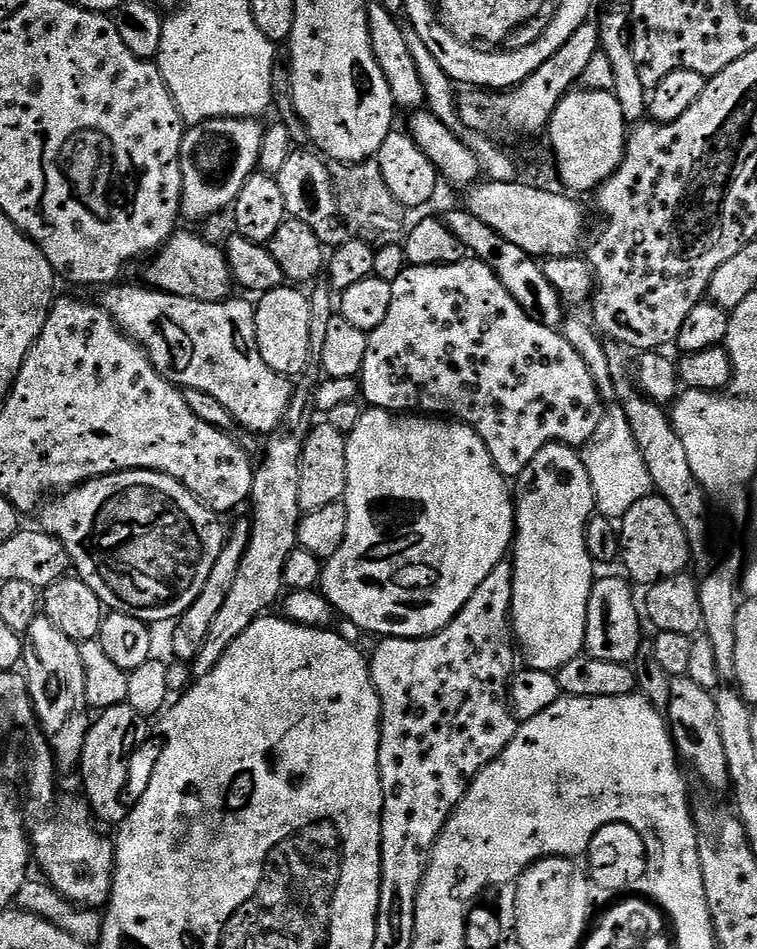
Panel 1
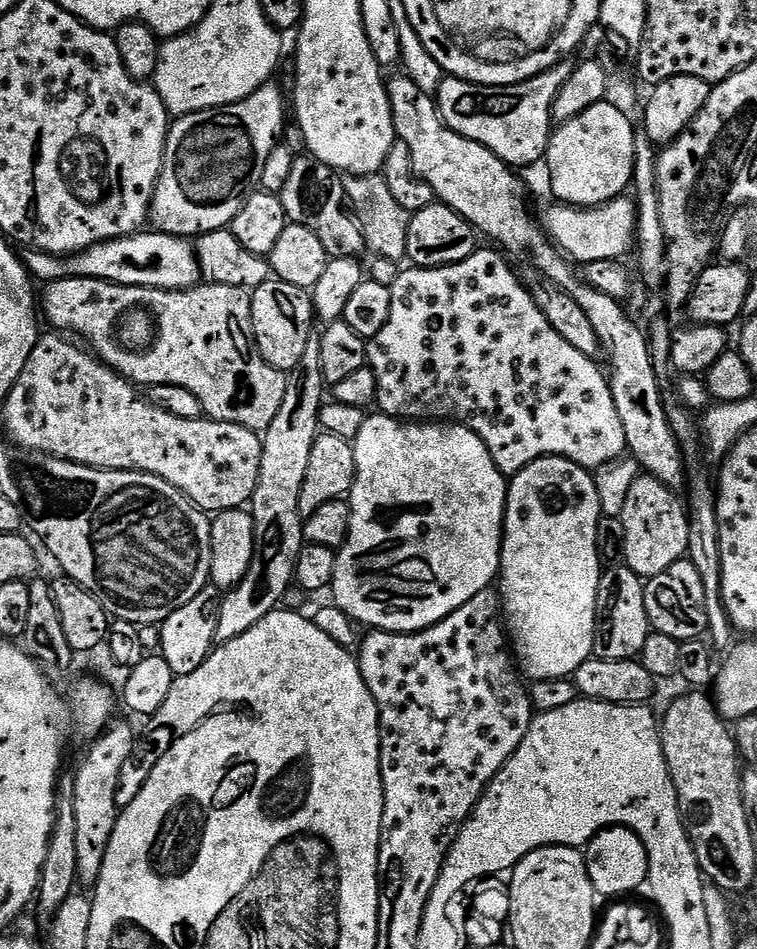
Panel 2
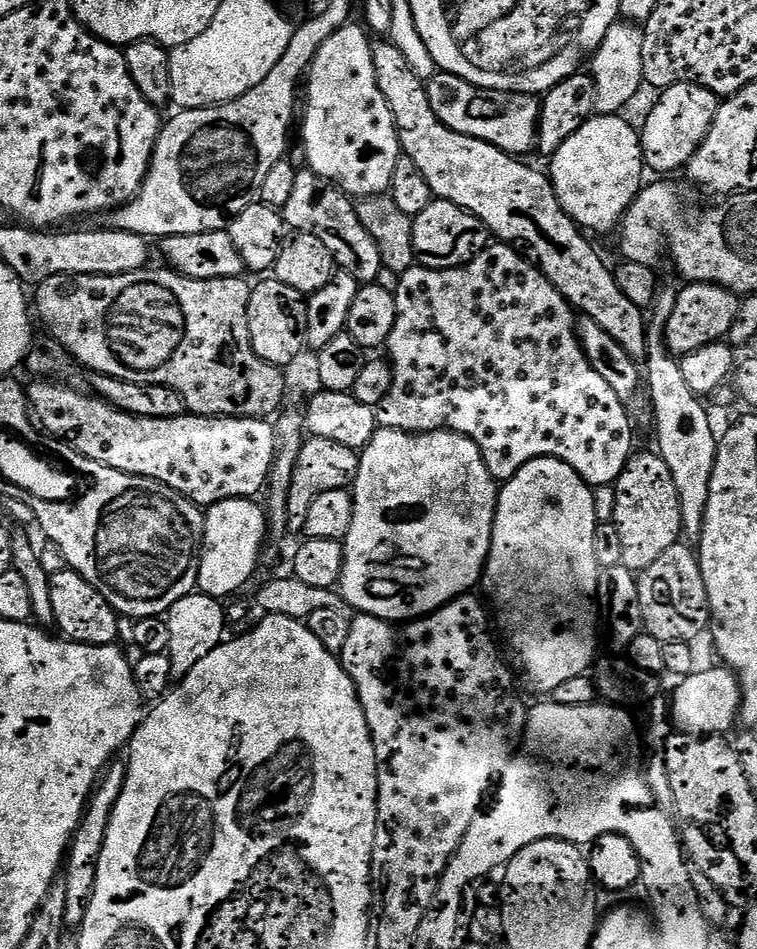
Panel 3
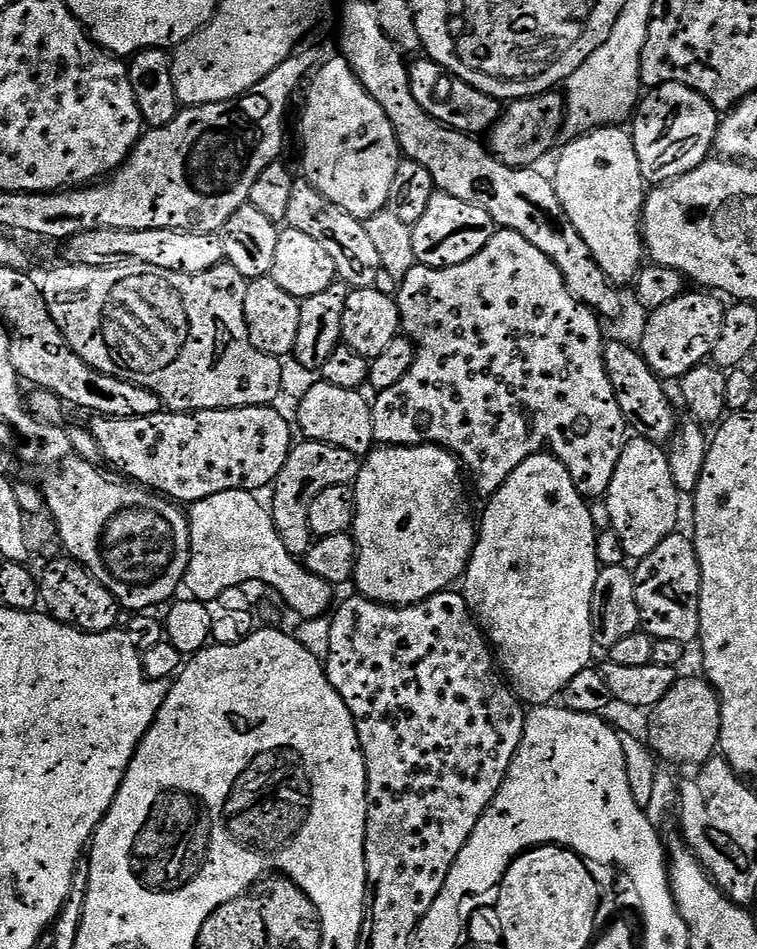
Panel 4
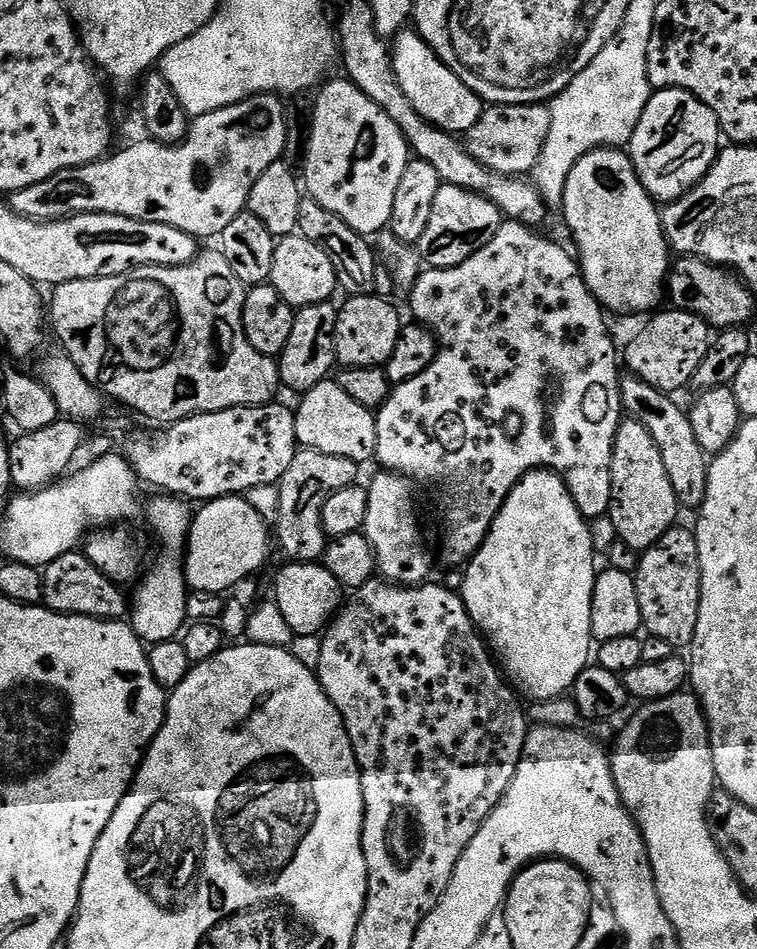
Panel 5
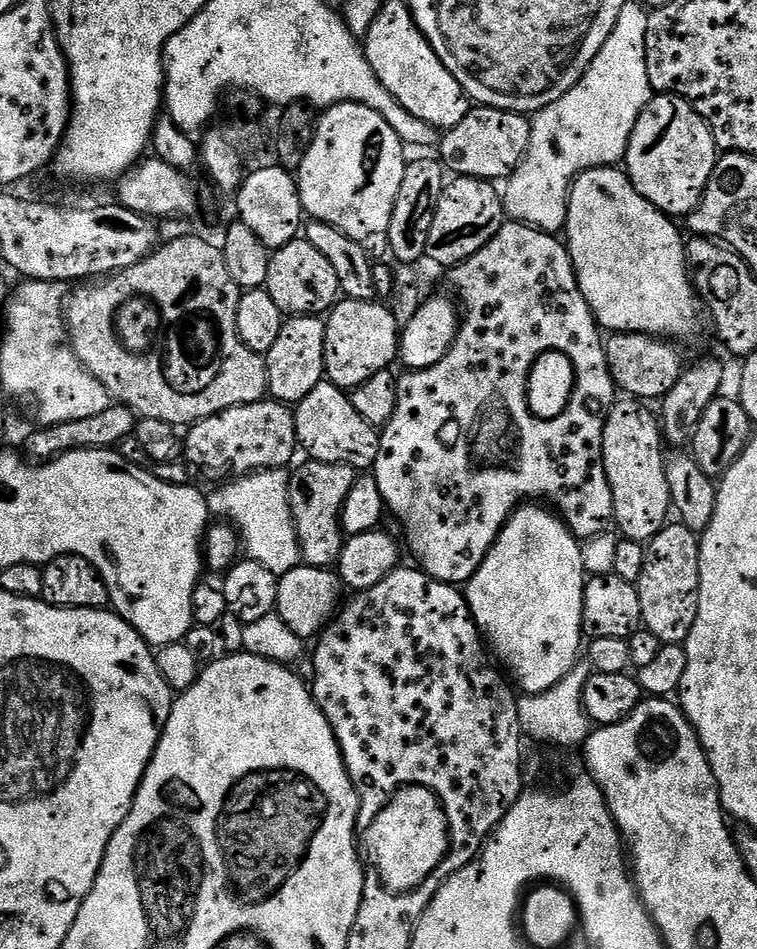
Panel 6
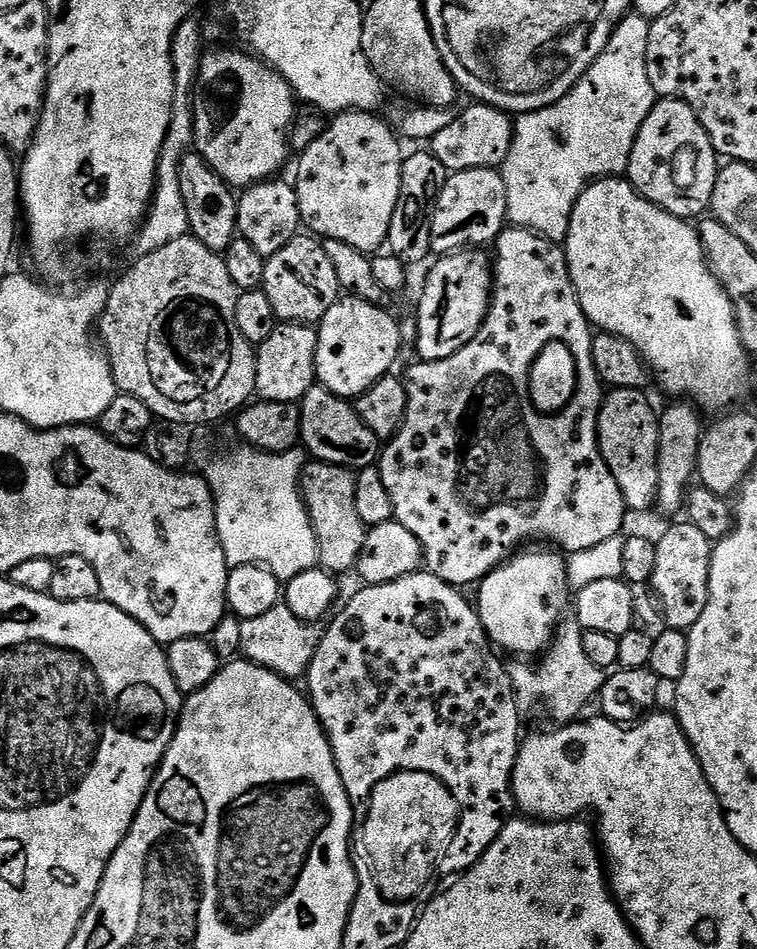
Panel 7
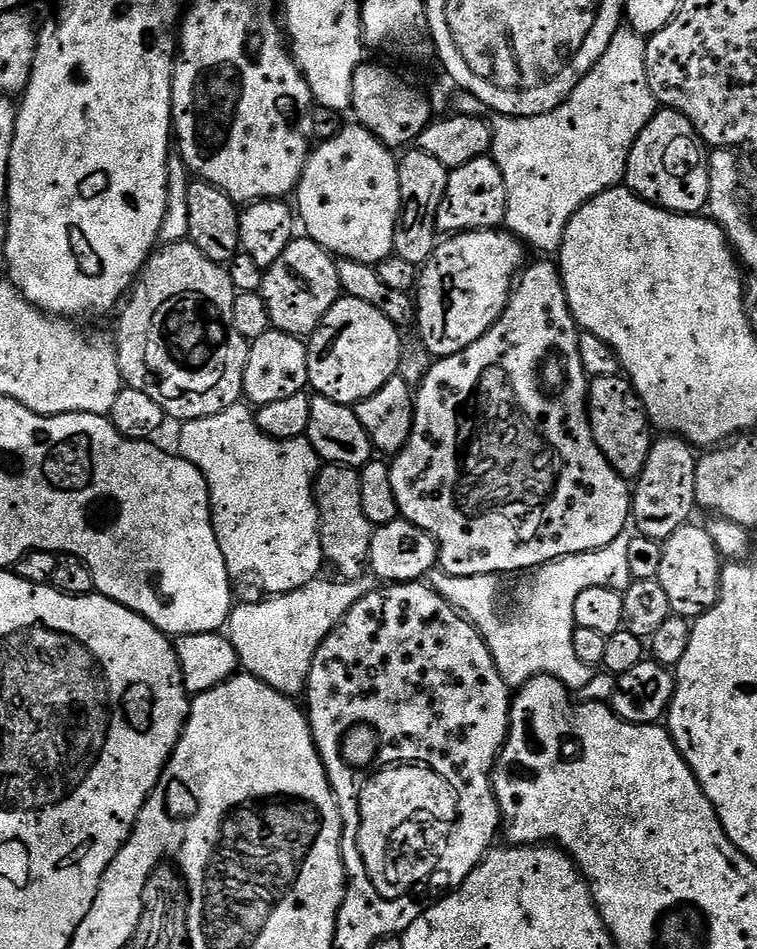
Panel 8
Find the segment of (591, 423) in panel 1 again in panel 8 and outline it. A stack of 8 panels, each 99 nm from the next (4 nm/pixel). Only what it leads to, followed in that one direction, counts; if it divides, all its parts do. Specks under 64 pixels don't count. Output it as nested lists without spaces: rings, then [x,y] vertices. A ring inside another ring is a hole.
[[[540,258],[537,264],[529,263],[521,271],[518,283],[513,287],[508,305],[498,322],[478,342],[466,346],[453,356],[439,357],[414,392],[412,433],[403,450],[395,453],[391,461],[394,498],[400,507],[400,516],[414,526],[426,530],[436,540],[439,567],[453,578],[470,576],[499,577],[500,572],[524,572],[535,570],[552,560],[564,556],[582,554],[610,546],[614,538],[625,535],[632,515],[632,494],[629,481],[606,462],[602,450],[594,442],[594,434],[588,421],[588,386],[590,377],[584,372],[582,354],[578,354],[581,329],[568,309],[568,299],[560,279],[560,270],[548,258]]]

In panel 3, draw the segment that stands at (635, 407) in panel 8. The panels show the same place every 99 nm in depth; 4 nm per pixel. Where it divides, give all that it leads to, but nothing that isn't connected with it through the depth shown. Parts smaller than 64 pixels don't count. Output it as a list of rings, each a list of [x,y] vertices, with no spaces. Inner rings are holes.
[[[655,451],[633,455],[614,485],[616,497],[611,519],[622,537],[622,564],[633,574],[645,572],[682,536],[682,514],[670,467]]]

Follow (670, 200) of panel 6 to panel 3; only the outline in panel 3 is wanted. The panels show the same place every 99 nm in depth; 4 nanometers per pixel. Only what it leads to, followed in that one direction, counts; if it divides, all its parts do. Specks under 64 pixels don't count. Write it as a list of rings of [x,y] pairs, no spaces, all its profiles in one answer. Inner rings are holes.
[[[672,84],[659,93],[660,101],[648,112],[648,117],[644,120],[644,128],[639,129],[640,145],[644,151],[644,162],[649,169],[656,172],[676,172],[683,169],[692,161],[692,155],[698,150],[698,146],[706,138],[710,126],[716,117],[718,98],[709,88],[704,88],[701,84]]]

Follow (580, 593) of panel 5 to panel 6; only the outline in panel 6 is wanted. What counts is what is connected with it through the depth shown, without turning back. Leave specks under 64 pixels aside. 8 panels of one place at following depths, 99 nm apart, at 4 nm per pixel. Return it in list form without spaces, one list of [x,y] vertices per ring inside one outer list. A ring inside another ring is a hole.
[[[536,502],[525,503],[509,516],[482,566],[478,566],[468,581],[466,599],[468,609],[472,611],[472,620],[480,629],[481,637],[494,653],[495,659],[505,669],[508,667],[512,671],[511,679],[521,693],[538,695],[550,691],[577,665],[576,655],[579,652],[581,655],[580,640],[584,636],[585,583],[581,541],[577,540],[555,511]]]

